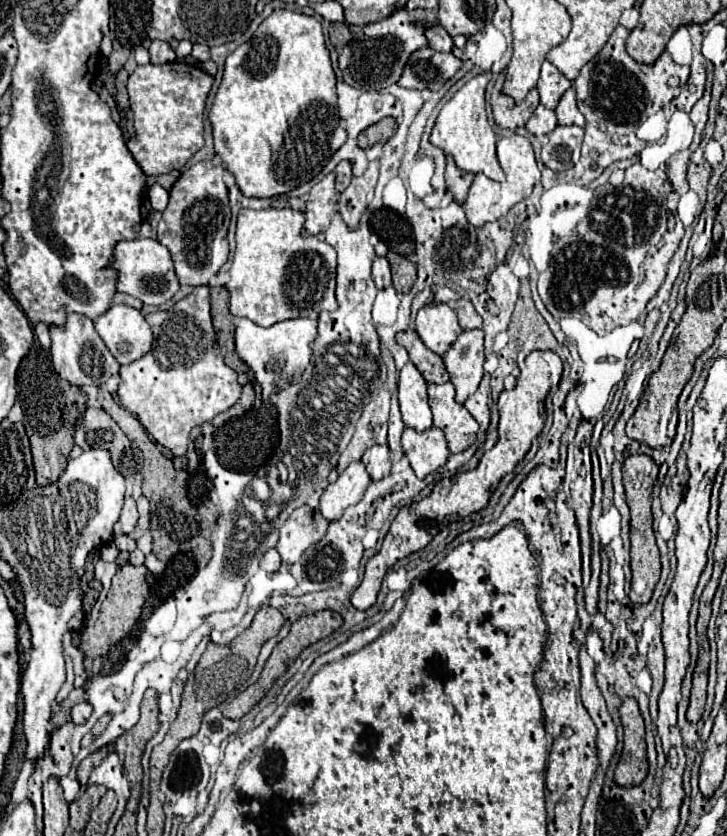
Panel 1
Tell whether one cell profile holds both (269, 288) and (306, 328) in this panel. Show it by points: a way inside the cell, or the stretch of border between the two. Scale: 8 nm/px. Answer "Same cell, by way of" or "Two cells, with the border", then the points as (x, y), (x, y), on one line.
Two cells, with the border (267, 327), (271, 327), (276, 323), (280, 323), (280, 321), (287, 321), (288, 319), (308, 318), (317, 320)

